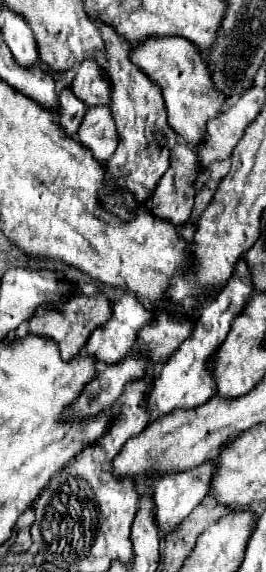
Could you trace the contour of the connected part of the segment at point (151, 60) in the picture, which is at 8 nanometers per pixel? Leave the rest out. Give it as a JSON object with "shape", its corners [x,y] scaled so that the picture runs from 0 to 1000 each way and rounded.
{"shape":[[[553,66],[538,77],[500,84],[492,105],[605,150],[643,224],[688,238],[711,255],[756,255],[778,234],[778,213],[831,199],[853,168],[808,157],[786,115],[756,101],[748,84],[726,73],[703,73],[703,66]]]}

